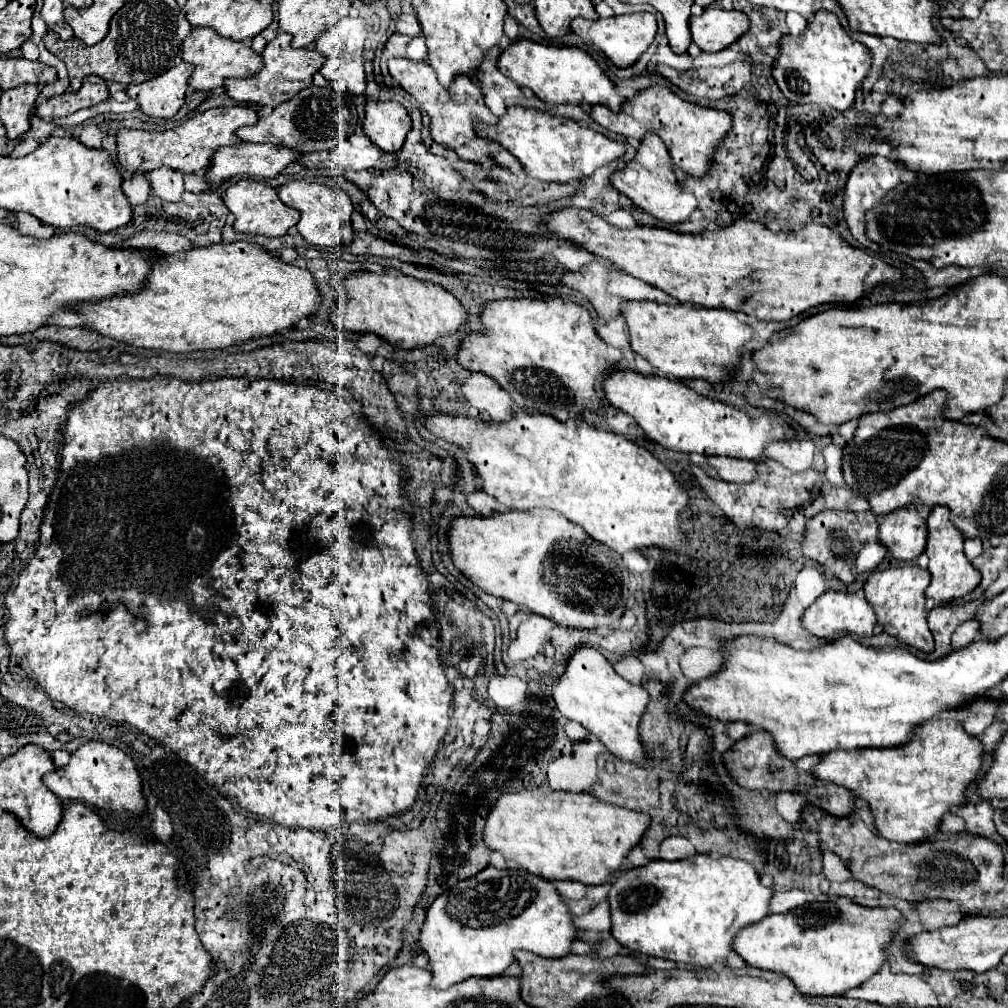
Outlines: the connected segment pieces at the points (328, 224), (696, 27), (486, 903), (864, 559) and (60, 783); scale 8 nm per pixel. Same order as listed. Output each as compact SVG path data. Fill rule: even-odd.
M291 180L279 188L279 198L283 204L301 212L301 220L297 222L299 234L313 246L337 246L341 240L343 244L353 242L353 228L351 228L351 212L353 204L347 192L335 190L331 186L309 184L303 180Z
M705 8L701 16L691 16L689 28L693 42L705 52L719 52L737 42L751 26L745 12Z
M495 866L437 896L419 938L431 958L435 988L449 988L473 976L501 976L515 962L517 950L531 950L545 958L567 956L575 940L577 926L553 882Z
M827 510L807 522L807 538L803 540L803 554L819 562L829 574L849 584L859 574L873 572L887 554L885 544L879 542L879 524L873 512L839 512Z
M95 740L79 746L71 754L71 760L65 768L57 768L45 774L43 784L53 790L61 800L73 800L103 810L113 810L125 818L129 818L127 812L139 814L145 808L145 800L141 794L141 778L133 760L119 748Z

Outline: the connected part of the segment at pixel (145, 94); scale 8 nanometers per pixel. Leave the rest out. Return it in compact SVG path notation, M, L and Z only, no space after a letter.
M187 62L177 64L165 74L127 86L127 94L137 100L139 108L151 118L173 118L185 102L187 80L193 72L193 66Z

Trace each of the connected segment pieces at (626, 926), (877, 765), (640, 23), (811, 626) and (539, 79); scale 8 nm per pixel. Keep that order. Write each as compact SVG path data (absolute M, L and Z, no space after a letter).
M695 854L691 860L651 860L647 866L631 868L617 878L609 890L611 904L611 934L613 938L633 952L647 956L659 956L673 962L695 964L711 968L725 964L733 950L733 938L745 926L755 924L769 916L769 904L773 888L763 886L759 874L751 862L737 860L731 856L711 858L707 854Z
M933 718L919 726L913 740L895 748L861 748L861 750L833 750L825 754L825 760L811 772L825 782L841 784L849 788L857 798L865 798L875 814L875 824L881 836L891 842L913 844L927 840L939 832L943 814L967 804L967 788L977 778L983 766L983 744L977 736L965 732L965 728L953 718Z
M651 12L623 14L623 16L611 16L611 18L599 18L599 20L575 18L571 22L571 30L585 42L595 44L617 68L627 68L627 66L633 66L637 58L651 46L657 34L657 20L655 20L655 14Z
M827 590L805 610L801 624L805 630L809 630L813 636L819 636L819 638L829 638L837 632L853 632L861 638L869 638L869 636L873 636L877 618L875 618L871 604L865 598L859 598L857 594Z
M519 40L501 52L499 70L519 86L527 86L541 98L547 106L559 104L603 104L611 110L621 110L623 98L617 94L615 84L601 70L597 60L593 60L585 50L571 46L543 46L531 40Z

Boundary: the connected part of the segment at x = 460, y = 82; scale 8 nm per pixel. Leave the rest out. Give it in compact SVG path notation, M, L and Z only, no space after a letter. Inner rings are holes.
M405 58L389 60L389 74L405 92L409 92L415 100L421 102L421 108L431 118L431 136L437 144L449 146L451 150L457 152L457 156L461 160L473 162L473 164L479 164L483 158L493 158L493 154L499 152L499 148L501 148L499 144L479 138L473 128L473 118L477 118L483 124L497 124L499 118L493 116L491 110L485 106L483 94L479 92L479 88L473 84L471 78L459 76L453 82L453 88L441 88L441 84L437 84L437 76L435 76L433 68L429 68L429 64L417 64L417 62L411 62Z

